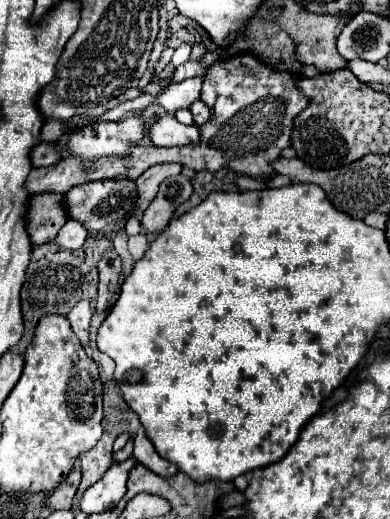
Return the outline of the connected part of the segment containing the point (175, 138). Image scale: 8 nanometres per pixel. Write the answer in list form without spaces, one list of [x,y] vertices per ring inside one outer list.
[[[174,116],[160,118],[150,128],[150,140],[154,146],[188,146],[200,142],[200,132],[196,126],[184,126]]]

